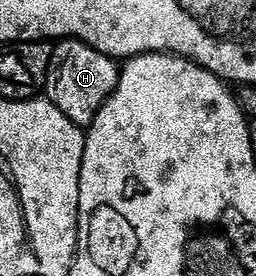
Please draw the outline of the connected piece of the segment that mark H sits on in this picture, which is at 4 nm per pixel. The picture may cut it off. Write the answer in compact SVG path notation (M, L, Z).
M67 38L57 41L54 44L52 62L48 66L45 99L52 100L60 114L64 114L79 128L89 129L90 123L94 121L104 102L116 90L119 71L115 57L105 56L103 52L96 51L82 40Z

